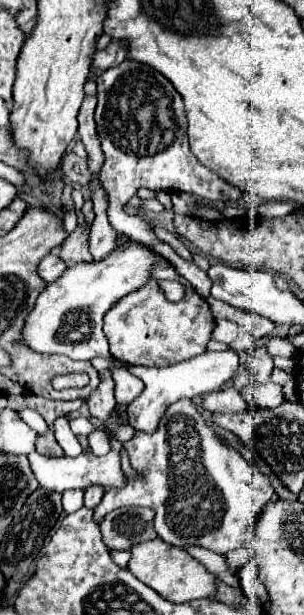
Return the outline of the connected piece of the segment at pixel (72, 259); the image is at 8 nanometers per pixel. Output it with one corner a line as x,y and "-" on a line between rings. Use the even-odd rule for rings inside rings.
85,200
81,212
85,216
85,222
77,224
77,228
63,242
61,260
67,266
75,266
81,260
87,260
87,262
91,260
91,252
89,252
89,226
91,226
91,220
93,220
93,204
91,204
91,200

